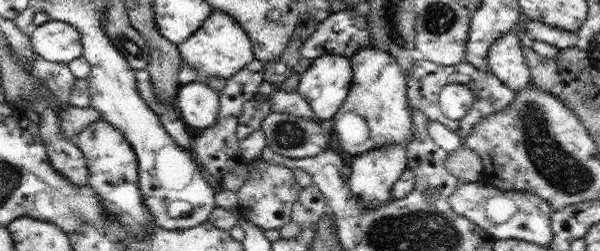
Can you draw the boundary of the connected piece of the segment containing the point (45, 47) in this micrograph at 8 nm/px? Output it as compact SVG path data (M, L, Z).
M50 19L29 31L31 49L38 57L68 64L82 56L83 42L77 28L67 22Z

